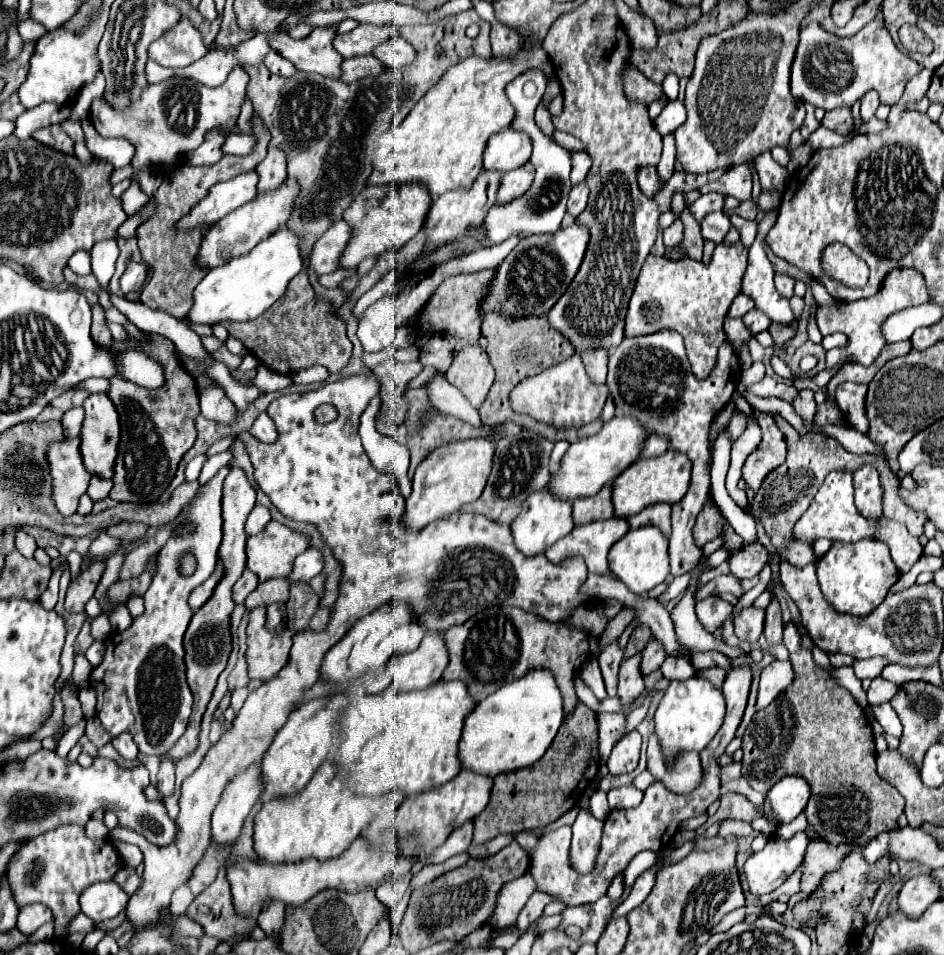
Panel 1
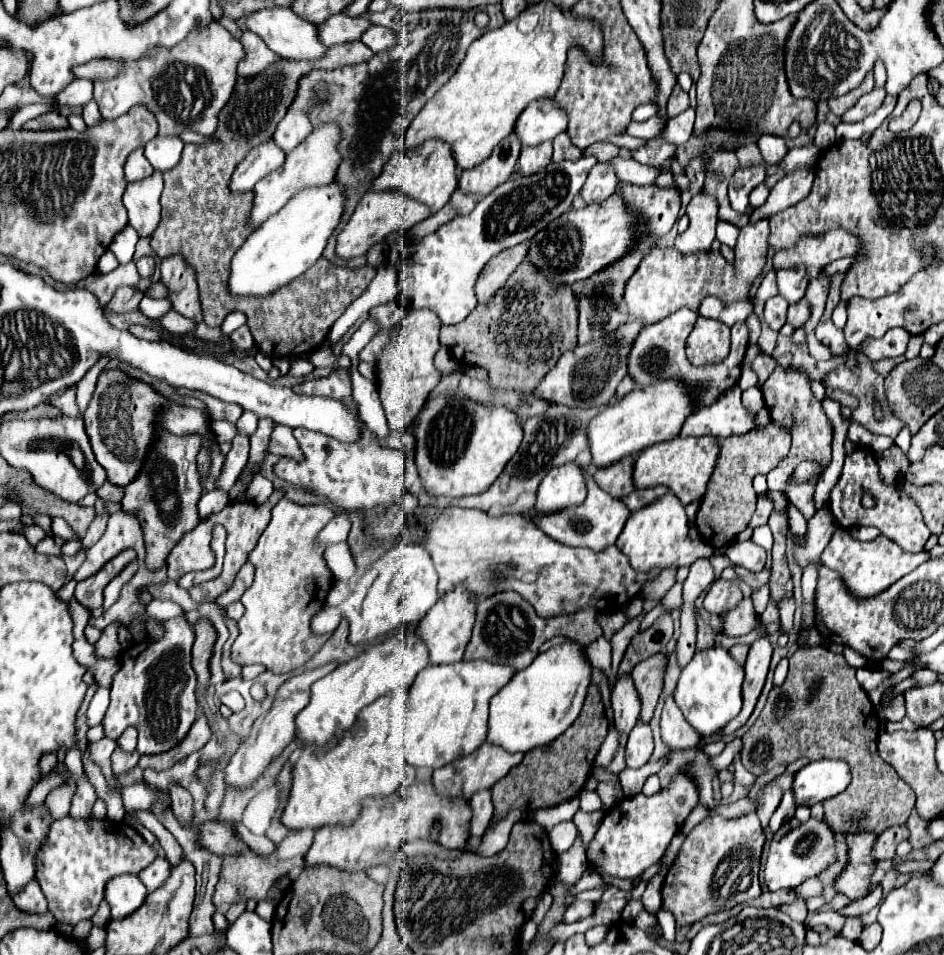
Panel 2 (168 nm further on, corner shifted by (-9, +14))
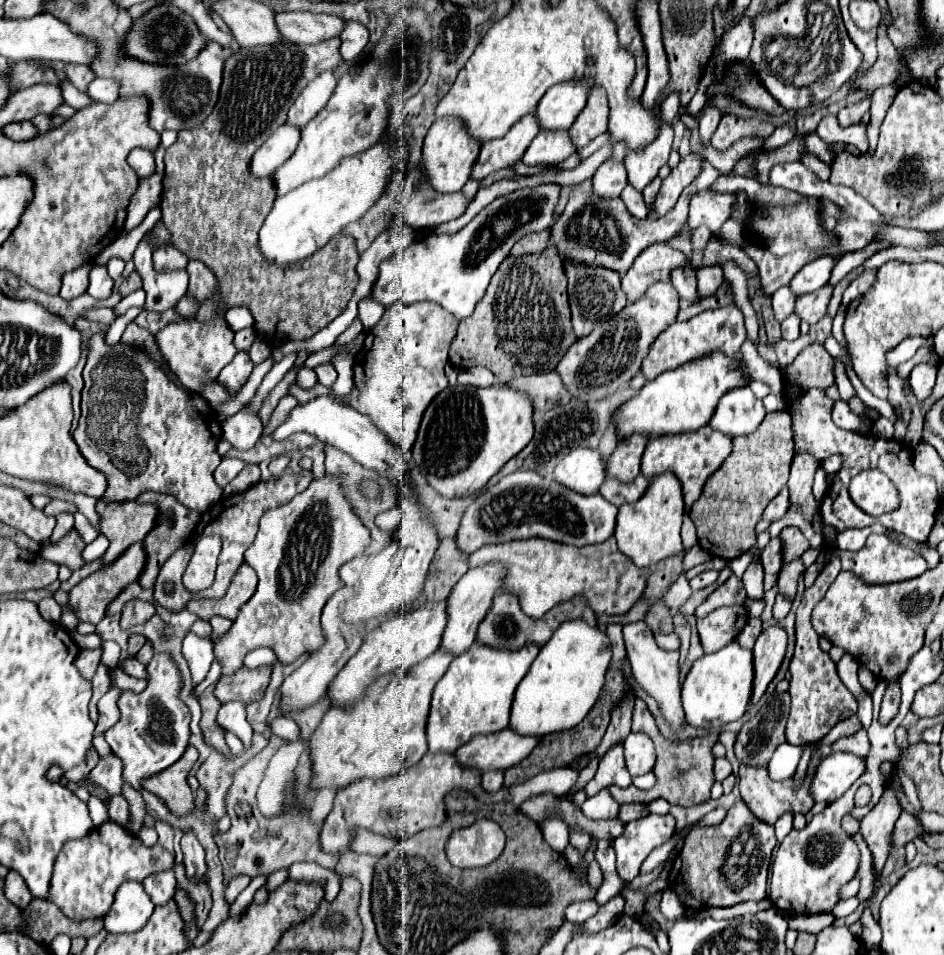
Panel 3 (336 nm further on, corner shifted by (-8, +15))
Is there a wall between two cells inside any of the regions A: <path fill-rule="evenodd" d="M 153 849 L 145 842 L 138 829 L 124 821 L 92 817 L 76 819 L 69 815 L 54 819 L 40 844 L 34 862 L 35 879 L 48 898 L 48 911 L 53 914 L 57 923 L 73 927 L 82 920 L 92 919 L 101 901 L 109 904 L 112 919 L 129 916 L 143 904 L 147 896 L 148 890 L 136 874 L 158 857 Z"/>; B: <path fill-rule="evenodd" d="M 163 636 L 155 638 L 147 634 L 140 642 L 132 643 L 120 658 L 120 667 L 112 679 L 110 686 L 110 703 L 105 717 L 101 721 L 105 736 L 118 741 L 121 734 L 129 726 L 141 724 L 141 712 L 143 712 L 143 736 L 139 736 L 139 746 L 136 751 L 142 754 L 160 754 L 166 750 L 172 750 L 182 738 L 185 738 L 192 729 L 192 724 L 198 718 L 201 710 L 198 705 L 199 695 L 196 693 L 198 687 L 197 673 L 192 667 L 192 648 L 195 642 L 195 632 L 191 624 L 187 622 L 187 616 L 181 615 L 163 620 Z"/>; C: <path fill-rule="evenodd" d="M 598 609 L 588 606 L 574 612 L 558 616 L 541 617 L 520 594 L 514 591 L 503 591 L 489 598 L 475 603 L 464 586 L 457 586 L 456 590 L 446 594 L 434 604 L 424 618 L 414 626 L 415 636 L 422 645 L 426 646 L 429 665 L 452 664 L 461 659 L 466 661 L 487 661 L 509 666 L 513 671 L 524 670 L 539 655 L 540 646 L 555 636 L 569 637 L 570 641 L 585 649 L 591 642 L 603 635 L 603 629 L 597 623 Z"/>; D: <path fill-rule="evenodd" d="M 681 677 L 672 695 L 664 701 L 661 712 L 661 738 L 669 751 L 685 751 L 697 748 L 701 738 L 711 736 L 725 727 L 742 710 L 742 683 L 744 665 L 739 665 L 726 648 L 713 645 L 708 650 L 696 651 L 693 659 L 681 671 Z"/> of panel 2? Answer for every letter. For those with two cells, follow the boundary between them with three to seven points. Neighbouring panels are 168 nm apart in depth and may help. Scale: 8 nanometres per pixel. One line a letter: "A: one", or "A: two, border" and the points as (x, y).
A: two, border (135, 874), (121, 873), (111, 877), (103, 888), (104, 900)
B: one
C: two, border (476, 603), (471, 632), (464, 647), (462, 658)
D: two, border (670, 696), (674, 699), (684, 719), (701, 737)

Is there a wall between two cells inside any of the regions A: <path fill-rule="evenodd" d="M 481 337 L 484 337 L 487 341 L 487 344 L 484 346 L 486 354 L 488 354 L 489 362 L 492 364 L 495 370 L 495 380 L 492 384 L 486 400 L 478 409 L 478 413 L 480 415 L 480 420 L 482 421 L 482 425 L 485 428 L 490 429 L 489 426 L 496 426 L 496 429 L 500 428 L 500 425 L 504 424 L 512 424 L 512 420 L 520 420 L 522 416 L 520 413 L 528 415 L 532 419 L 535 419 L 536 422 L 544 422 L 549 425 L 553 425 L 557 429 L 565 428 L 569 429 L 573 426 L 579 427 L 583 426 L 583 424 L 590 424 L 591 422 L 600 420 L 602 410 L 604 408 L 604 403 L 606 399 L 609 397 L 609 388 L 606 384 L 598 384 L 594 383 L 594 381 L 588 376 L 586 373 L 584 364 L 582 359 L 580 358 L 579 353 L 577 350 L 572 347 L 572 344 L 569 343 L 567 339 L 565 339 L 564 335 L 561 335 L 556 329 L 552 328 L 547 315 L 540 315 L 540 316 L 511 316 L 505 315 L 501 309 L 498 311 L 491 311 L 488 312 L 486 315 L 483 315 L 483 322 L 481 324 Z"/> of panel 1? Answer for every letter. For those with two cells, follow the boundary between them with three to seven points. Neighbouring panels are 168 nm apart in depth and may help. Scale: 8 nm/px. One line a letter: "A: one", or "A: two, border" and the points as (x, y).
A: two, border (576, 353), (522, 379), (511, 390), (509, 402), (519, 413)

